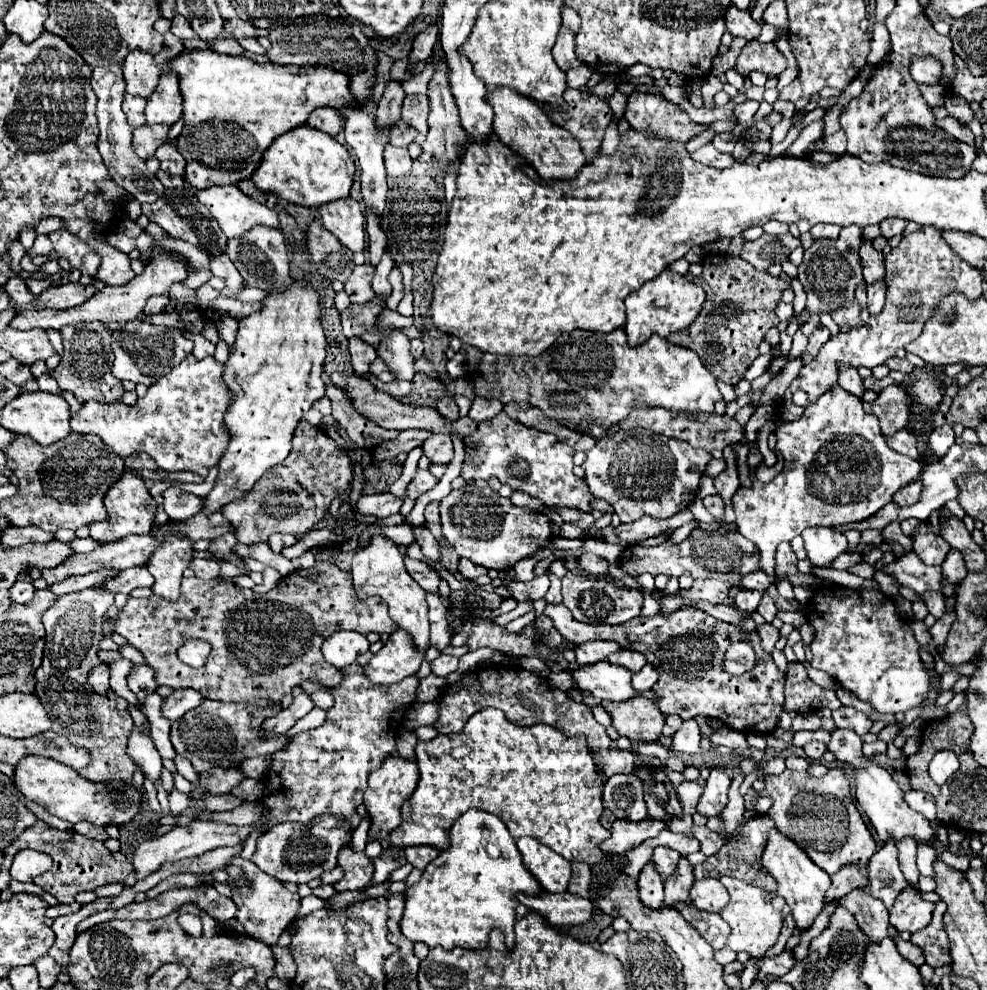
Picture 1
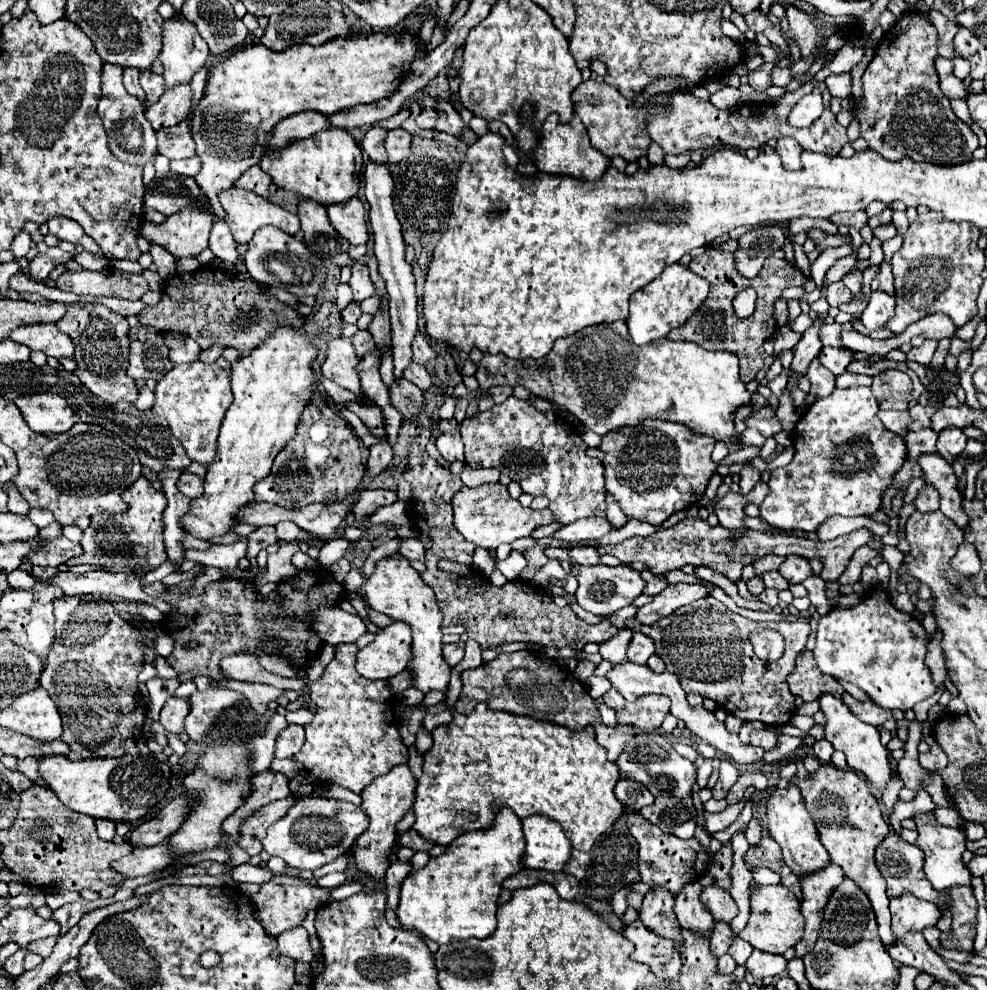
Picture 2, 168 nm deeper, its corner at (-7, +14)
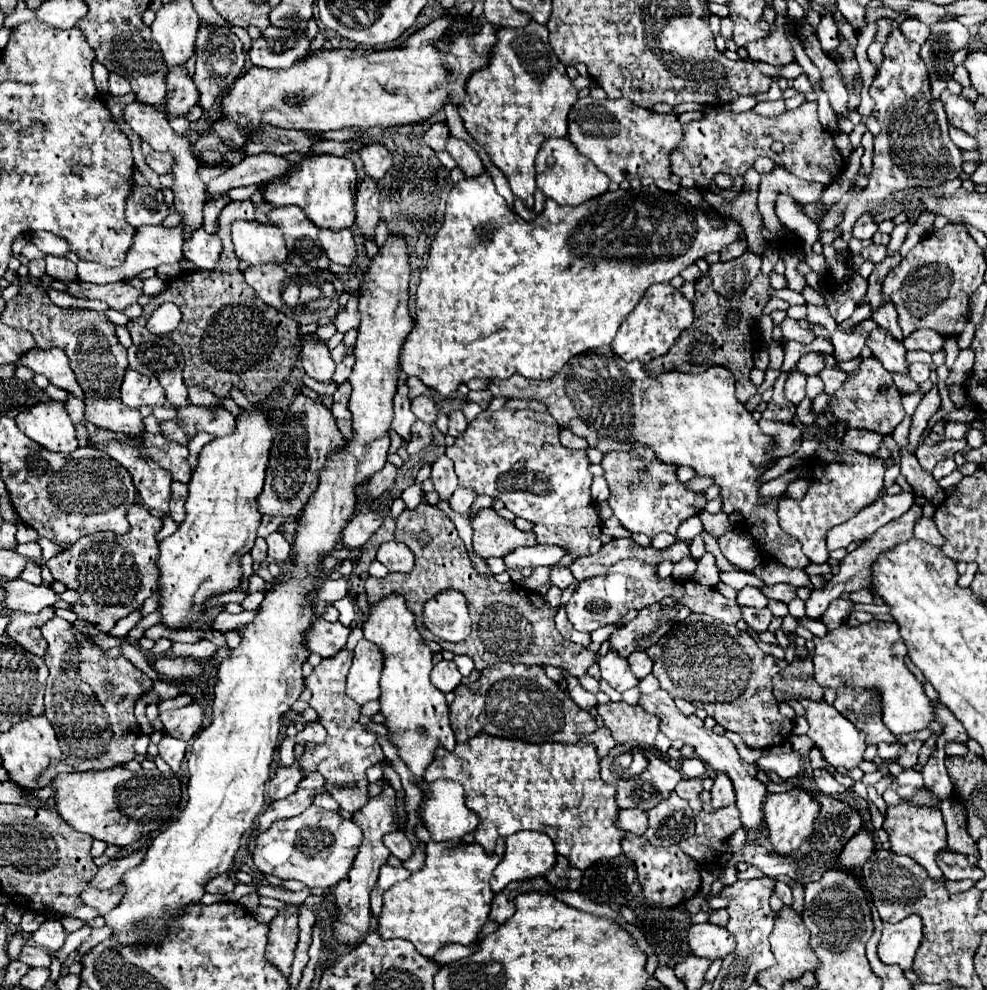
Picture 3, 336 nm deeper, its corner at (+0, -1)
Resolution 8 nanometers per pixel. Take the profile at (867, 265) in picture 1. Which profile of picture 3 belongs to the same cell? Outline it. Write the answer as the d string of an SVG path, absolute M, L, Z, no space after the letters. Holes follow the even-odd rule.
M884 304L880 306L876 312L874 312L874 322L878 322L886 332L890 332L890 336L894 336L894 340L902 342L904 336L902 336L902 330L898 326L898 316L896 316L896 310L894 310L894 304Z

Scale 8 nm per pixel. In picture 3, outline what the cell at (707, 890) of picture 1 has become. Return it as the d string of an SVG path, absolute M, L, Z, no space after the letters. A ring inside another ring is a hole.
M692 924L688 930L688 944L692 948L694 956L708 958L708 960L720 960L728 956L734 950L734 936L722 926L716 924Z

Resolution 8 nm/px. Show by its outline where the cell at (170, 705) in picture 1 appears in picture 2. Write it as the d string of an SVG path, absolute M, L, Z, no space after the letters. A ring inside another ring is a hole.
M171 695L161 709L159 721L169 733L183 733L183 719L187 717L187 713L189 713L189 697Z

